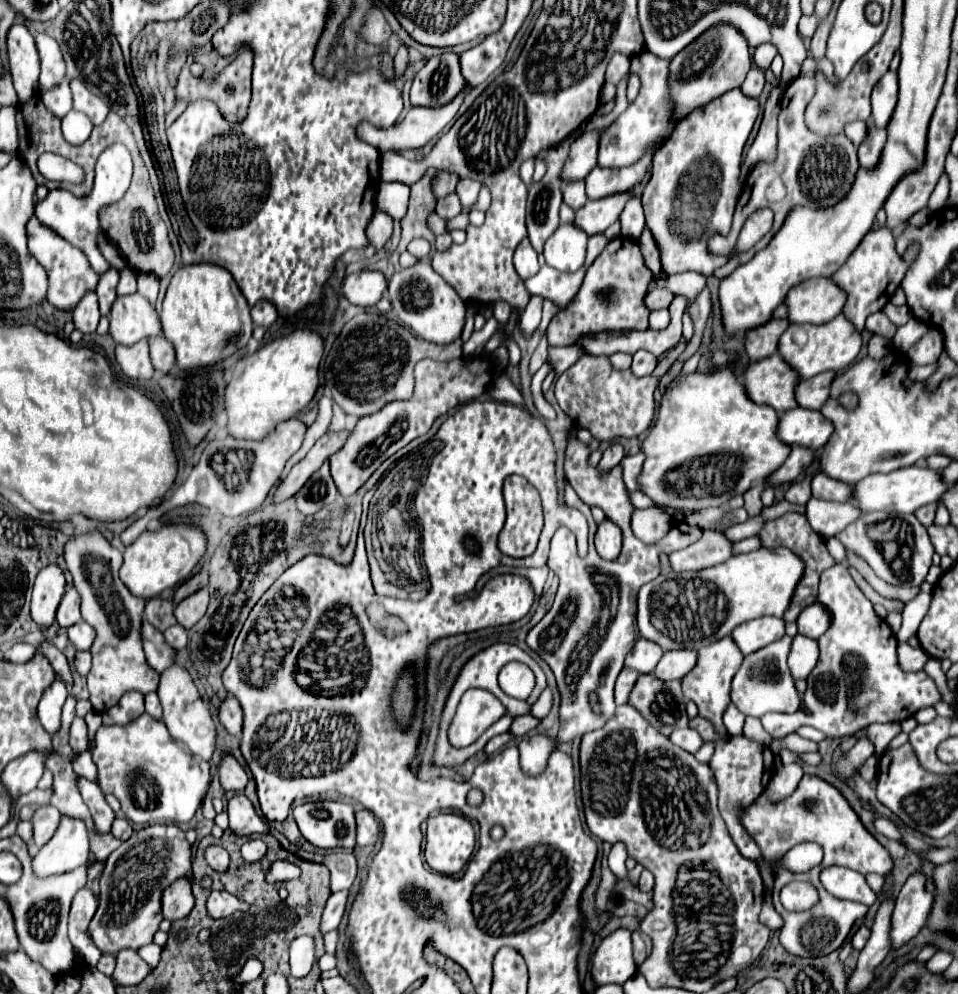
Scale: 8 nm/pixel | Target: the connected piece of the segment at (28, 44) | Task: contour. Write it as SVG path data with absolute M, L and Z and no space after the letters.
M20 23L12 25L12 31L8 33L8 59L18 101L26 103L32 99L32 95L38 93L40 55L32 33Z

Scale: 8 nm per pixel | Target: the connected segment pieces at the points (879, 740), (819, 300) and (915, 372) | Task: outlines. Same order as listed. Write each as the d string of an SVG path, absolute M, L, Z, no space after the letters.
M874 723L868 727L868 737L876 743L876 753L882 753L886 745L902 731L900 723Z
M824 277L808 279L792 287L784 297L784 305L788 307L788 321L798 325L822 325L840 313L840 307L844 307L842 303L844 291L840 291L832 279Z
M932 363L932 365L926 365L926 367L912 367L910 369L910 377L916 379L916 381L924 381L930 375L934 375L936 369L938 369L938 363Z

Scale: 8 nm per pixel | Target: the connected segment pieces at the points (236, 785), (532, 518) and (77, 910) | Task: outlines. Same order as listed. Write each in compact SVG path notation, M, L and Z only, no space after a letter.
M224 757L220 763L220 783L228 791L244 791L246 787L246 771L234 757Z
M508 477L504 483L504 499L506 499L506 509L508 509L508 517L506 517L506 525L500 533L498 539L498 547L502 553L510 557L527 557L530 553L534 553L540 531L542 531L542 503L540 503L540 493L522 477Z
M82 887L74 901L72 901L72 909L70 909L70 925L68 925L68 933L70 933L70 941L72 945L84 953L86 961L96 961L100 955L98 947L94 945L90 933L88 933L88 925L94 917L98 909L98 897L92 893L92 889Z

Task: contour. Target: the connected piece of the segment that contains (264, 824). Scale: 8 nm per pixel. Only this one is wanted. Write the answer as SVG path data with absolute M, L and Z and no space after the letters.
M236 793L228 805L226 811L230 815L230 829L236 835L256 835L256 833L274 833L268 821L264 821L250 799L244 793Z

